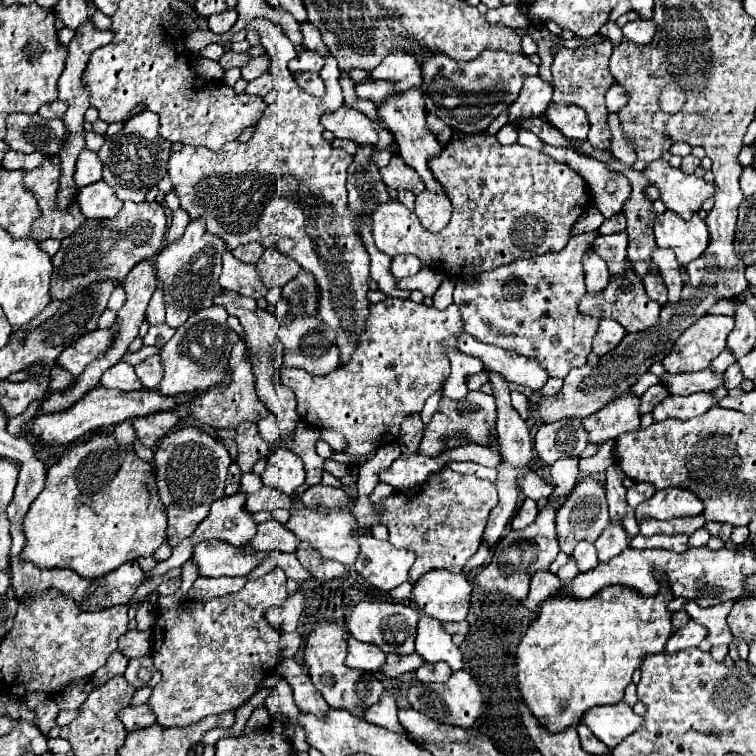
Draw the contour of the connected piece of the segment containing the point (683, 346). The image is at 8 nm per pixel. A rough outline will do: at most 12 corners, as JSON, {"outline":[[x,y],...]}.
{"outline":[[705,315],[663,359],[667,373],[709,367],[733,317]]}

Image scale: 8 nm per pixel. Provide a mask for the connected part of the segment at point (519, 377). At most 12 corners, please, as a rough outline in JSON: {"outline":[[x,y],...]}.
{"outline":[[467,333],[463,353],[511,383],[539,391],[549,379],[531,357],[485,345]]}

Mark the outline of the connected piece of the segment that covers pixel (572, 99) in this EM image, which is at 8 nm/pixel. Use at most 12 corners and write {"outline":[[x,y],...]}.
{"outline":[[613,43],[559,49],[553,101],[585,109],[589,143],[611,153],[605,93]]}

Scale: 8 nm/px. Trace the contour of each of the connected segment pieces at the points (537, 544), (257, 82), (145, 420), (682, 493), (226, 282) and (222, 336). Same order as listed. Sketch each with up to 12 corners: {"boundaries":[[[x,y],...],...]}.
{"boundaries":[[[547,501],[523,531],[509,531],[477,575],[485,591],[517,601],[559,549]],[[271,75],[249,81],[247,93],[265,97],[273,89]],[[177,411],[135,419],[143,445],[153,447],[179,423]],[[679,487],[657,491],[635,509],[637,521],[703,513],[697,493]],[[223,255],[219,285],[253,299],[267,295],[257,267]],[[219,305],[193,313],[163,345],[159,391],[229,385],[241,337]]]}

